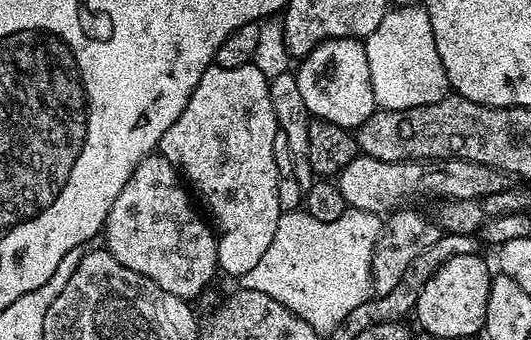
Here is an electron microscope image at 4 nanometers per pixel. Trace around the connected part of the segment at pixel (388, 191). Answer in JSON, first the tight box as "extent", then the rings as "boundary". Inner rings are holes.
{"extent":[336,156,507,215],"boundary":[[[359,156],[343,168],[341,174],[336,175],[337,187],[343,192],[343,200],[346,207],[371,212],[372,214],[388,215],[398,209],[408,198],[413,198],[416,194],[439,194],[440,199],[458,198],[459,200],[471,200],[479,198],[482,200],[496,199],[497,195],[507,189],[507,175],[503,170],[496,170],[493,166],[479,164],[478,162],[468,162],[462,158],[439,158],[436,160],[426,160],[423,162],[388,162],[387,160],[375,160]]]}

